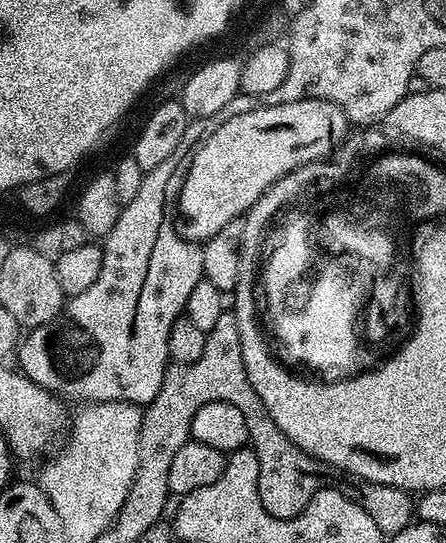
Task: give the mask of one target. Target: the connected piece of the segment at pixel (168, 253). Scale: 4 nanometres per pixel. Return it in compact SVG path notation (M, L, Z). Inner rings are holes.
M238 94L210 118L189 119L178 146L158 166L147 169L142 187L130 203L123 205L108 235L103 237L102 271L94 286L82 294L71 297L64 311L48 324L31 329L18 345L19 371L34 383L61 398L79 402L130 402L147 406L162 386L164 372L170 363L168 339L174 322L184 315L184 307L194 286L204 279L204 253L199 243L185 240L178 227L180 191L186 182L186 174L196 157L196 149L230 118L246 114L250 107L249 97Z

